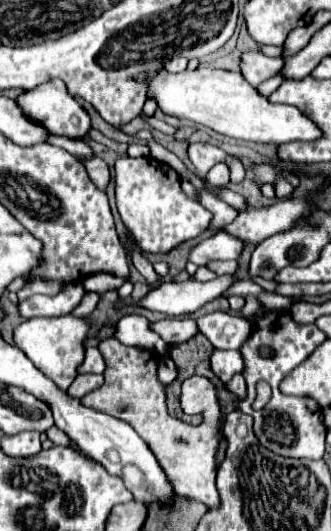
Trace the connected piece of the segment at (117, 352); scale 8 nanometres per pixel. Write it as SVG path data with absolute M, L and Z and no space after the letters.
M113 337L101 341L99 349L107 363L107 369L103 373L105 383L93 393L87 393L81 399L83 405L127 421L157 457L159 467L165 471L175 495L201 501L209 505L209 509L219 505L219 495L215 487L215 449L219 447L221 411L213 383L205 377L193 375L195 379L185 379L181 385L181 409L187 415L203 415L203 423L195 427L167 413L165 387L157 381L157 361L151 351L125 347Z

